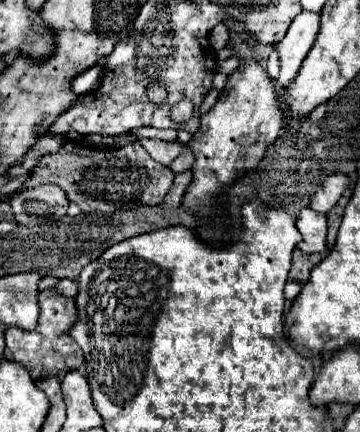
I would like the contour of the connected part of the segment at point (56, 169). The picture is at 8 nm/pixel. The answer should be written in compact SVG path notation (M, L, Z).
M65 141L57 153L47 153L39 157L39 163L29 173L23 189L37 187L43 183L59 185L69 201L77 203L83 213L113 213L115 209L129 209L141 203L161 203L167 195L169 187L173 185L173 171L155 159L143 149L139 141L127 143L123 147L83 147L71 145Z

